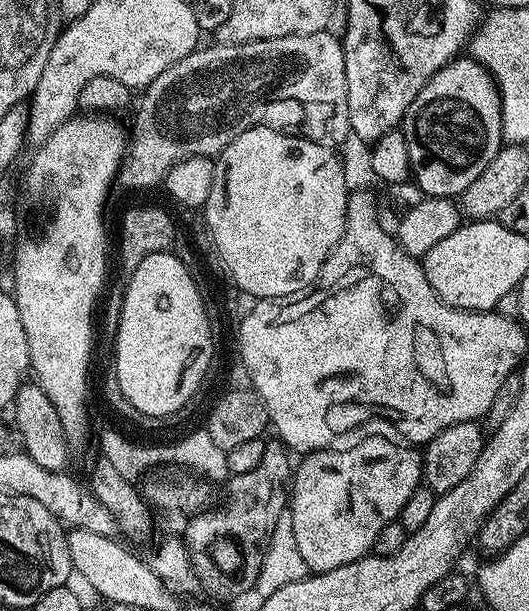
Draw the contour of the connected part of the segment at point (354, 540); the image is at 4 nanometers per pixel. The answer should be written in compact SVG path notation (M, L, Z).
M374 436L351 448L331 446L321 452L307 452L299 464L297 461L288 511L292 514L296 547L311 573L336 570L336 566L348 566L348 562L371 555L376 534L388 522L397 520L404 502L412 498L412 490L423 483L419 449L397 443Z

